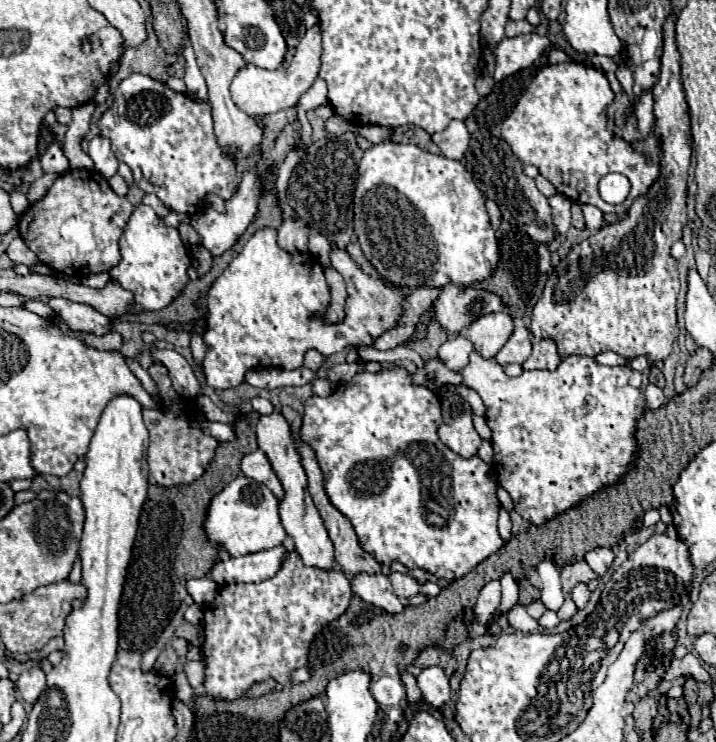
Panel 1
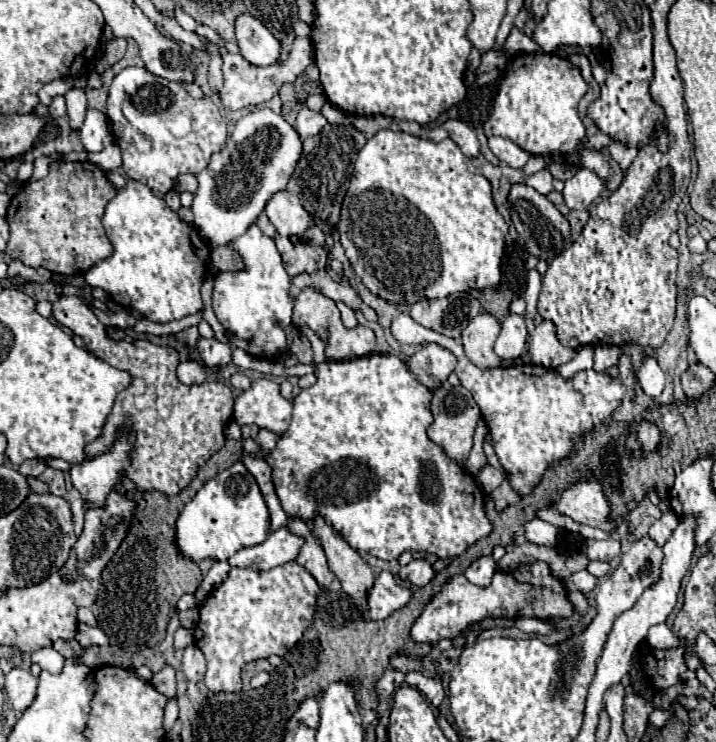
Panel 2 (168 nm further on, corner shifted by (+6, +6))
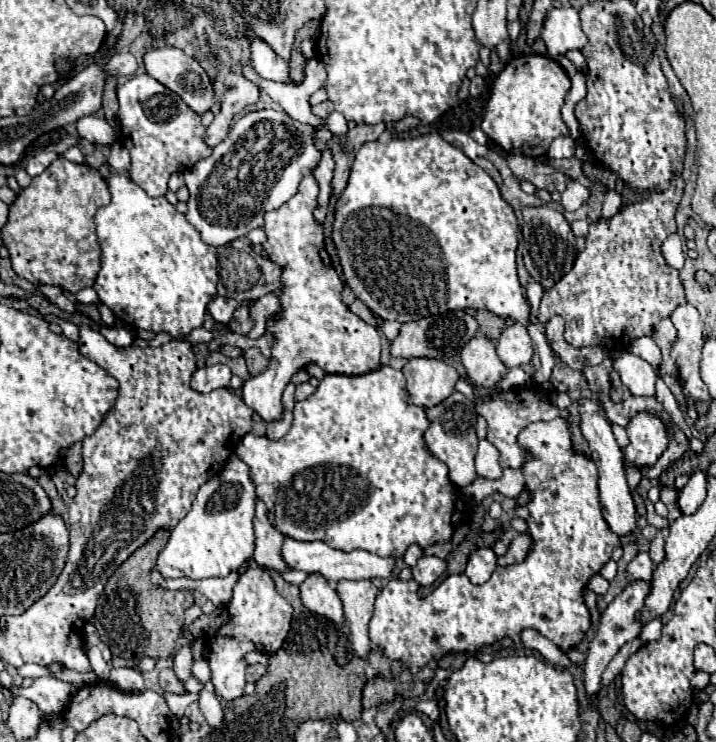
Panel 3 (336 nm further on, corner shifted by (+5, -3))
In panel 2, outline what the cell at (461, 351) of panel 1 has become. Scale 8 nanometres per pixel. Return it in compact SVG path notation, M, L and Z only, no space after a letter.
M426 344L420 352L410 356L408 368L424 386L434 390L436 386L444 384L448 374L456 368L456 356L440 344Z

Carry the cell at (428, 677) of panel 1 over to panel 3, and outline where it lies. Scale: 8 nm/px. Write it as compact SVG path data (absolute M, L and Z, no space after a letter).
M419 701L415 705L419 713L425 713L429 719L436 721L439 718L439 707L436 701Z

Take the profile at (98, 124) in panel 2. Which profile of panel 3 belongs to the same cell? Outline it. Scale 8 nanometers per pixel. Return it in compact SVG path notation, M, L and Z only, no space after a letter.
M95 115L81 117L77 121L77 131L83 139L87 139L93 145L111 145L113 137L115 137L113 127L105 119L95 117Z

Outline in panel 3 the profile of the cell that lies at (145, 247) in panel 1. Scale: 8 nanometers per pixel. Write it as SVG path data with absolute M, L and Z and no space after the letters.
M113 173L109 179L111 203L95 215L97 241L101 247L101 269L97 273L95 291L113 315L133 327L153 333L165 331L171 337L187 337L193 329L203 327L207 305L217 297L217 249L201 241L195 227L165 197L149 197L127 175Z

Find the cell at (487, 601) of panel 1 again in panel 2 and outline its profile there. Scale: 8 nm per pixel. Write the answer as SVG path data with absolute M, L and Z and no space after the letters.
M484 556L478 558L476 562L470 564L470 568L464 572L464 576L468 578L468 582L472 582L478 588L488 588L492 582L492 576L496 572L496 564L492 560L492 556Z

